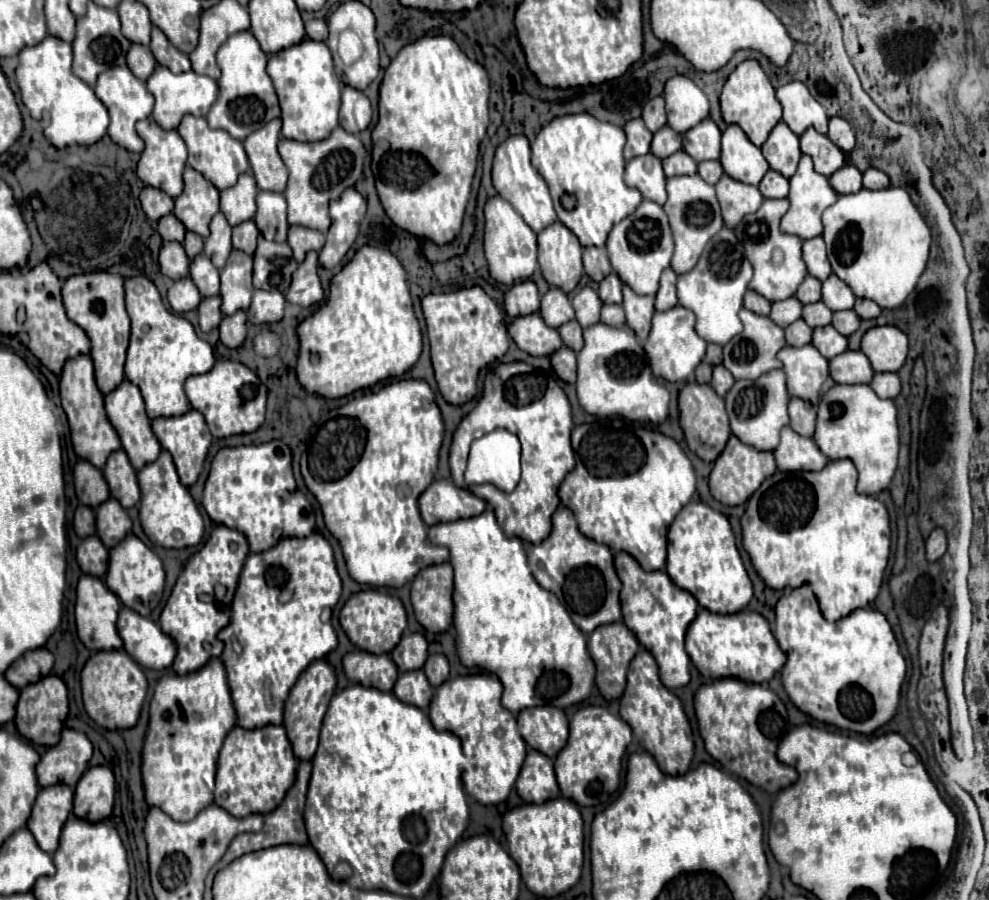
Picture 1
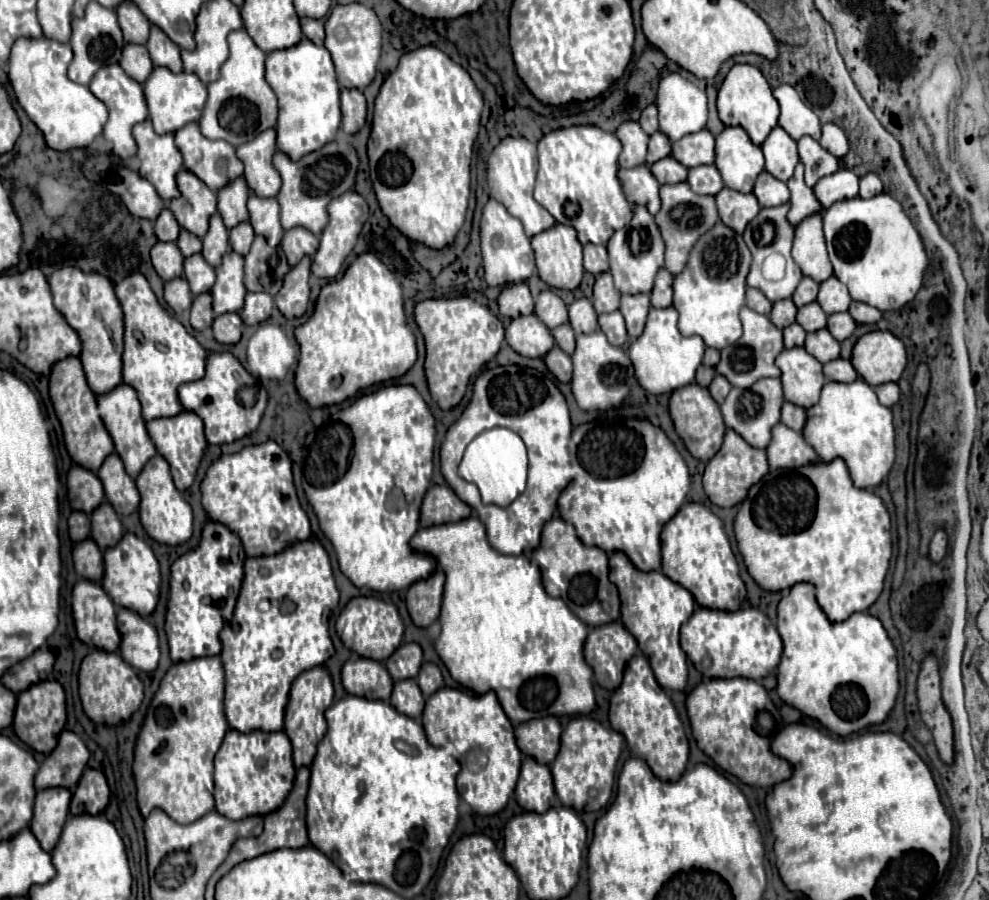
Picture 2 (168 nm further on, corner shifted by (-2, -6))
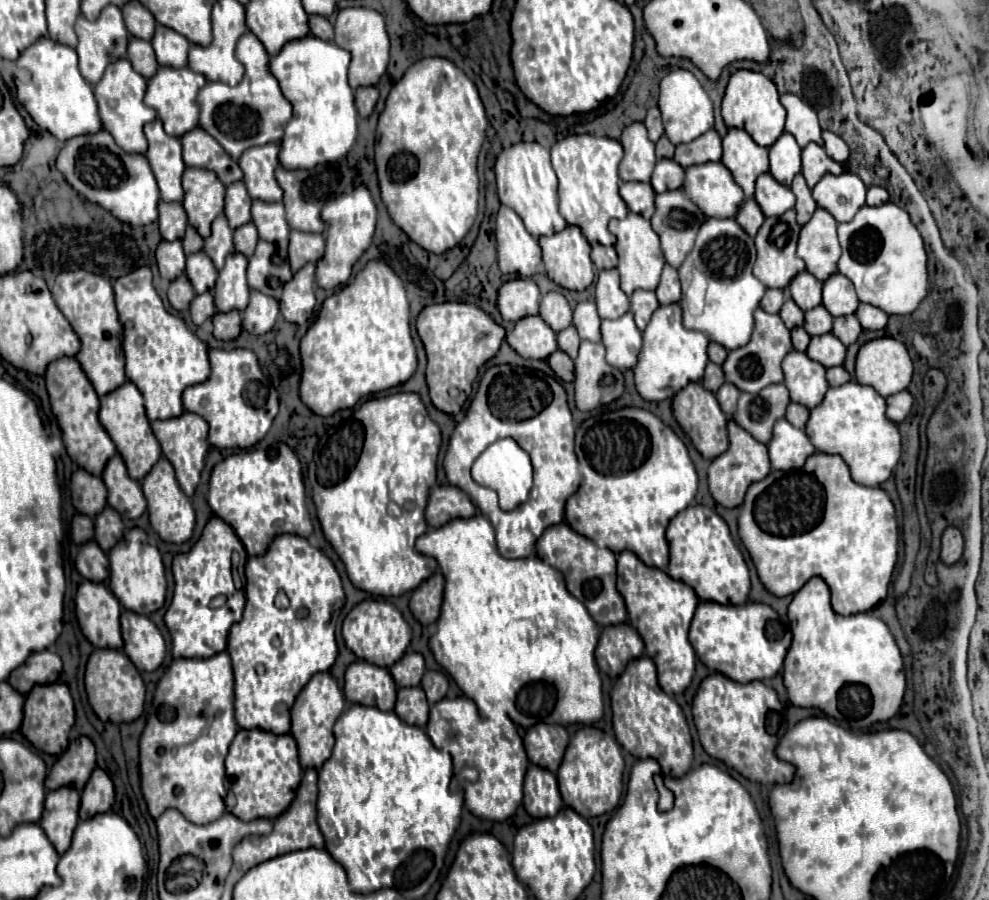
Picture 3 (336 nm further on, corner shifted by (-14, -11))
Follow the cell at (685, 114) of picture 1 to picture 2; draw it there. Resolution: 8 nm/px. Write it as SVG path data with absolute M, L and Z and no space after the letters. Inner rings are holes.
M669 73L659 81L657 89L657 107L659 107L659 129L671 139L679 141L689 133L697 133L707 125L707 95L697 89L691 81L683 79L679 73Z

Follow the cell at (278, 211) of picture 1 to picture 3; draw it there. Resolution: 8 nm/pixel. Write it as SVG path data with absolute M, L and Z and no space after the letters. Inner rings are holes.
M255 200L251 204L251 220L261 240L279 244L279 248L287 248L289 224L285 220L285 208L281 202L267 204L267 202Z

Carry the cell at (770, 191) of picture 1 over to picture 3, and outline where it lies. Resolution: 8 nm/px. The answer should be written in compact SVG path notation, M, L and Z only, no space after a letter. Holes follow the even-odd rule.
M769 172L761 174L755 180L753 200L757 202L757 206L761 208L761 212L765 216L781 216L783 212L787 212L789 208L795 206L793 192L787 186L779 184Z

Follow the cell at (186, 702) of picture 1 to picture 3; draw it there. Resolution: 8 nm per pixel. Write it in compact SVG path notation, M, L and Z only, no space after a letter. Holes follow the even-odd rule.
M219 652L219 654L211 656L211 658L177 658L177 660L173 660L171 666L161 676L161 680L157 682L155 696L153 696L153 710L147 716L147 724L145 724L145 730L143 730L141 740L139 740L141 790L143 790L143 796L145 796L149 814L153 818L157 818L167 808L179 808L179 812L183 812L183 816L187 816L187 820L191 820L195 824L209 824L211 820L217 820L219 816L223 816L223 812L225 812L225 802L223 802L225 766L223 766L223 760L227 756L227 750L229 750L229 744L231 744L235 732L237 732L237 722L235 722L235 710L233 710L233 670L231 670L231 658L229 658L229 654L227 652Z

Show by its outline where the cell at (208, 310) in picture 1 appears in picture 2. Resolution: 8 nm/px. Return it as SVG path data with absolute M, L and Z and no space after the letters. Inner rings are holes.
M203 293L203 295L197 295L193 305L191 305L191 325L193 329L197 331L203 331L207 327L211 327L215 321L215 315L213 315L213 299L209 293Z

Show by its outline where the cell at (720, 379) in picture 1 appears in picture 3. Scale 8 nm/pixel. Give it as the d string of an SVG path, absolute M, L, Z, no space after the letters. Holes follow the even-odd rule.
M725 382L719 390L717 390L717 402L719 402L719 406L721 406L721 410L723 410L723 414L727 416L727 418L731 418L731 414L735 412L735 408L737 408L737 400L739 400L739 390L733 386L733 384L729 384L729 382Z

